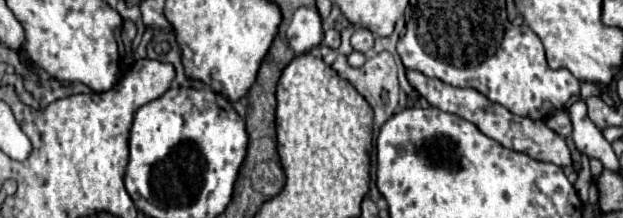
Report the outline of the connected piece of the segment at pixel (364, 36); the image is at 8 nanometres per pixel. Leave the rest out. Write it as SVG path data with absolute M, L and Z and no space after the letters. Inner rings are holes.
M360 27L360 29L356 29L354 31L354 35L352 35L352 47L356 49L356 51L362 51L362 53L368 53L370 49L372 49L372 45L374 45L374 35L368 31L368 29L364 29L364 27Z

